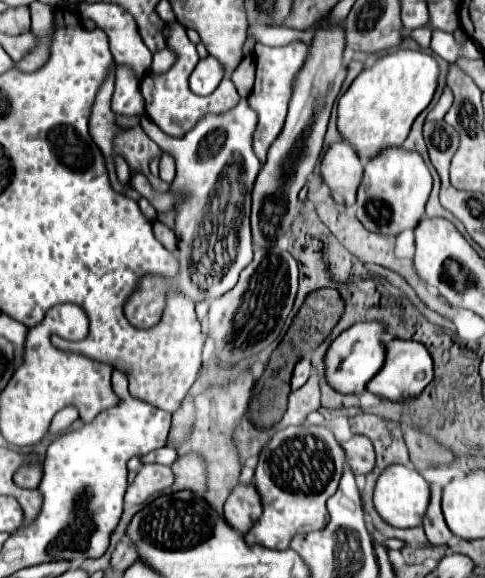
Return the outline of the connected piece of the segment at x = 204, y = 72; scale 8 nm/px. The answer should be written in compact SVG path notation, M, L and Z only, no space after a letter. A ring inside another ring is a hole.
M207 56L199 60L199 64L195 66L193 74L189 76L189 86L195 94L211 94L223 78L225 78L225 66L217 58Z

